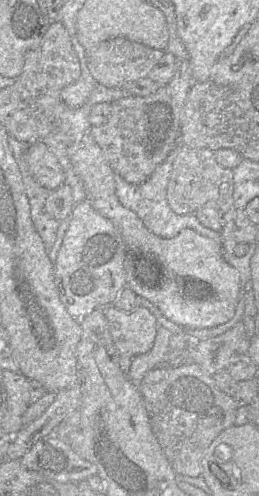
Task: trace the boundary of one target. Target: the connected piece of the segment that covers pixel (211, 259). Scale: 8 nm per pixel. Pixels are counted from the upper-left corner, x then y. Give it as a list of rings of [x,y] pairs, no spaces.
[[[89,132],[72,151],[70,161],[84,184],[86,199],[92,208],[110,220],[123,239],[126,286],[133,288],[136,295],[151,302],[168,320],[182,327],[212,328],[229,321],[235,315],[242,289],[240,275],[223,258],[220,242],[204,237],[192,229],[183,229],[171,239],[161,238],[149,231],[133,211],[120,203],[115,189],[115,172]]]

